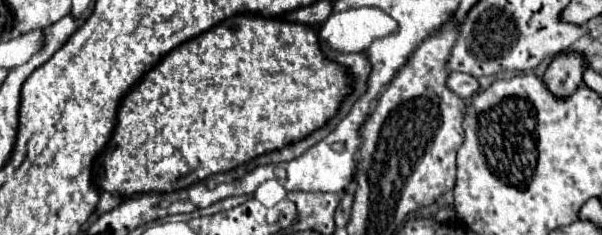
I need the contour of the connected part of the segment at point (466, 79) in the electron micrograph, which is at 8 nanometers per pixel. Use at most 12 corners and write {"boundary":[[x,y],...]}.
{"boundary":[[449,72],[447,88],[459,98],[469,98],[479,88],[477,80],[463,72]]}

